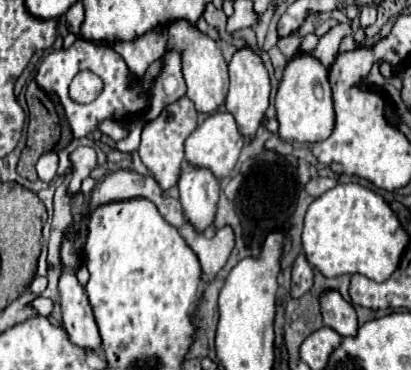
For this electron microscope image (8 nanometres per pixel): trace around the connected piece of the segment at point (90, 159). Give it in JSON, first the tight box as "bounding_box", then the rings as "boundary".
{"bounding_box":[68,147,96,197],"boundary":[[[78,147],[70,155],[70,161],[72,161],[72,181],[68,185],[68,197],[74,197],[80,191],[82,181],[96,167],[96,151],[92,147]]]}

